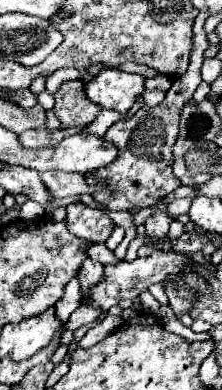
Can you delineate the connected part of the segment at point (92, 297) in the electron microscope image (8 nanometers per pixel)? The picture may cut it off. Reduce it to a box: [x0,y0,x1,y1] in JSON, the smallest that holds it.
[80,251,190,311]

